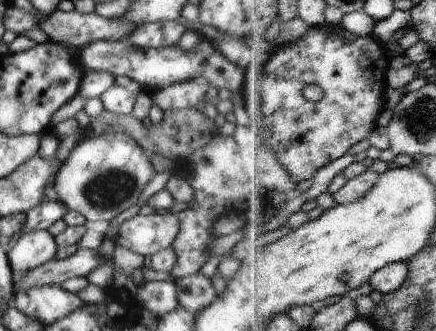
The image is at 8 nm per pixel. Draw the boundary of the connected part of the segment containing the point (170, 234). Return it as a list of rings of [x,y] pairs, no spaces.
[[[169,210],[146,216],[138,213],[121,225],[116,246],[135,250],[146,257],[171,247],[179,230],[178,214]]]

